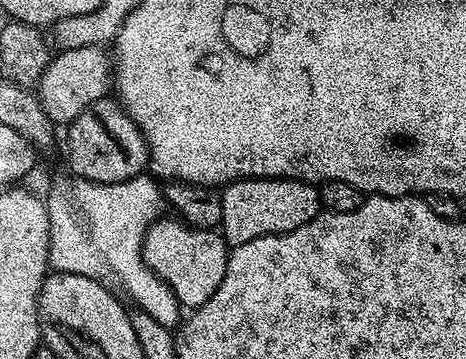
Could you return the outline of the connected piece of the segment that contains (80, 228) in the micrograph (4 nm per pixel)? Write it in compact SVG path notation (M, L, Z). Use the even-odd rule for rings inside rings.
M67 175L60 177L48 189L46 204L50 219L50 243L48 244L48 264L57 273L73 273L94 278L96 281L111 283L117 281L124 293L136 304L141 313L150 315L162 323L162 327L175 330L182 321L180 300L170 291L170 287L154 271L148 269L144 261L144 236L156 221L161 220L166 202L161 186L151 176L141 175L126 179L122 183L94 183L84 177Z

